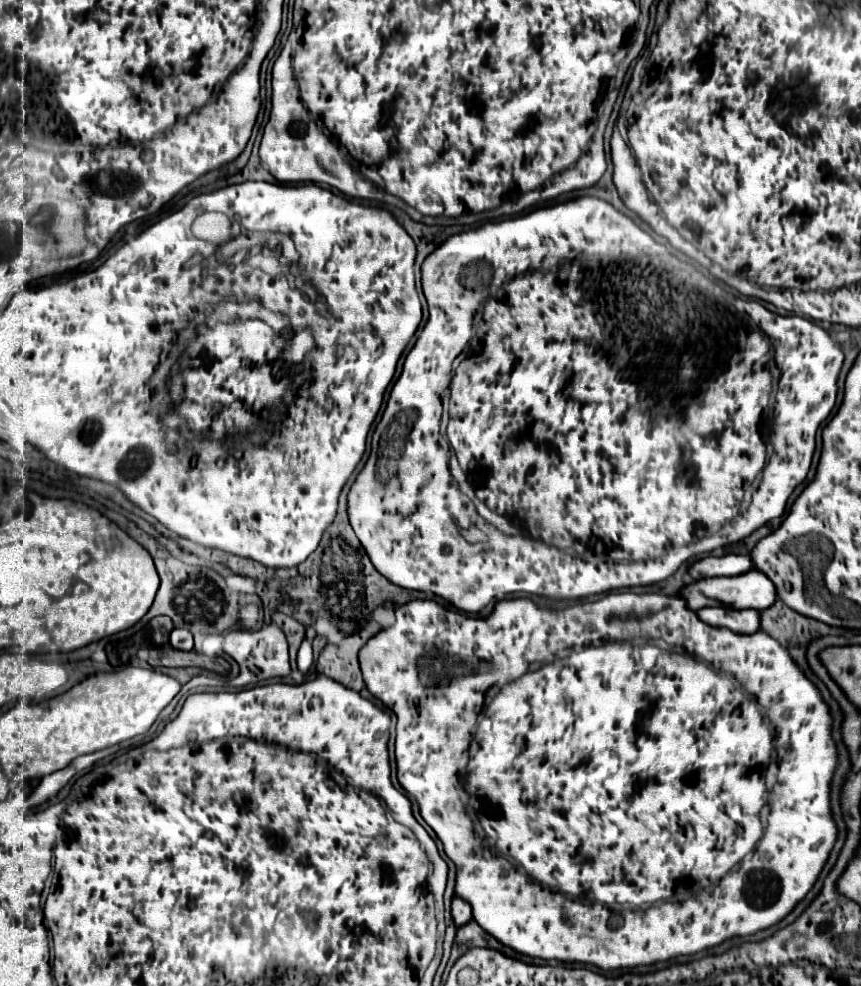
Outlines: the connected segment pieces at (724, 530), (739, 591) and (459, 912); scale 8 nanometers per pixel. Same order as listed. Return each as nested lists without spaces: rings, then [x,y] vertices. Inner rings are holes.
[[[583,189],[564,193],[561,195],[561,201],[555,205],[539,206],[524,216],[506,218],[502,222],[489,221],[476,230],[456,234],[456,236],[448,238],[440,248],[436,248],[424,260],[424,264],[422,264],[422,292],[428,302],[430,318],[428,318],[422,334],[418,336],[414,348],[408,352],[402,376],[398,378],[398,382],[394,384],[394,388],[390,392],[390,400],[388,400],[388,406],[382,414],[380,426],[374,430],[372,454],[348,492],[350,526],[354,528],[358,540],[362,542],[362,546],[364,546],[366,554],[370,556],[372,564],[376,566],[376,570],[400,588],[432,592],[464,612],[476,614],[482,608],[486,608],[488,604],[502,600],[504,596],[514,594],[514,592],[536,594],[536,596],[544,596],[544,598],[552,598],[552,600],[578,600],[578,598],[594,596],[600,592],[616,590],[616,588],[648,586],[648,584],[660,582],[660,580],[668,578],[670,574],[674,574],[678,570],[678,566],[686,560],[708,555],[720,546],[726,546],[730,542],[738,542],[738,540],[750,536],[756,528],[764,526],[768,520],[784,514],[788,496],[806,478],[806,474],[810,470],[814,442],[816,442],[816,430],[818,430],[820,422],[824,422],[830,416],[830,412],[836,404],[836,380],[838,380],[838,374],[842,368],[844,354],[842,354],[840,346],[820,326],[816,326],[814,322],[810,322],[802,316],[796,316],[796,314],[782,316],[782,314],[770,312],[754,300],[740,302],[740,312],[736,312],[736,308],[732,308],[732,304],[736,304],[736,296],[732,296],[730,292],[722,290],[716,284],[716,281],[722,282],[722,280],[718,280],[708,270],[712,266],[706,266],[708,262],[704,260],[702,250],[698,250],[696,244],[690,244],[688,258],[684,255],[680,255],[680,257],[678,255],[676,258],[668,252],[672,249],[669,242],[658,236],[634,212],[628,210],[628,214],[622,214],[612,204],[600,200],[598,196],[587,196],[587,190],[584,192],[585,196],[583,196]],[[510,280],[512,280],[512,284],[500,288],[500,292],[496,292],[492,296],[492,300],[488,300],[490,286],[502,286],[504,282],[510,282]],[[482,302],[484,302],[484,308],[482,308],[480,316],[476,318],[476,324],[474,324],[476,332],[472,336],[472,320],[474,320],[474,315]],[[748,320],[756,322],[758,328],[768,336],[772,350],[774,350],[776,366],[780,370],[780,382],[778,382],[778,390],[774,394],[774,398],[776,398],[774,428],[772,428],[772,408],[770,408],[770,396],[772,396],[770,382],[772,382],[772,378],[768,372],[768,344],[764,344],[764,336],[760,336],[760,332],[752,332],[752,328],[748,328]],[[462,350],[466,356],[462,358],[460,366],[452,372],[452,363],[456,360],[456,356],[462,354]],[[448,388],[450,388],[450,422],[448,422],[446,436],[444,436],[440,430],[442,412],[440,396]],[[768,436],[770,436],[770,444],[774,448],[774,456],[770,456],[770,460],[766,464]],[[450,446],[454,448],[454,452],[460,460],[460,466],[466,470],[468,480],[474,486],[478,498],[482,498],[486,502],[486,506],[490,510],[494,510],[496,514],[512,520],[512,524],[516,524],[524,534],[528,534],[532,538],[526,540],[524,536],[502,534],[498,538],[490,538],[484,544],[482,542],[470,544],[470,542],[466,542],[466,538],[462,538],[462,534],[456,530],[456,518],[458,516],[476,516],[477,511],[469,498],[468,500],[462,498],[458,482],[450,474],[449,460],[452,455]],[[760,472],[762,472],[762,480],[760,480],[756,492],[752,494],[752,502],[746,510],[748,514],[736,516],[738,512],[742,512],[742,498],[744,498],[746,486],[750,486]],[[454,494],[456,496],[460,494],[460,498],[456,498],[456,506],[454,506],[454,502],[448,504],[448,496],[454,496]]]
[[[758,570],[744,572],[744,576],[732,576],[732,578],[712,578],[712,580],[698,580],[690,582],[680,590],[680,596],[686,600],[688,610],[698,612],[704,606],[724,606],[724,608],[752,608],[752,610],[764,610],[776,602],[774,584]]]
[[[458,896],[452,898],[452,916],[454,916],[454,922],[456,926],[458,924],[466,924],[468,920],[472,920],[472,908]]]

